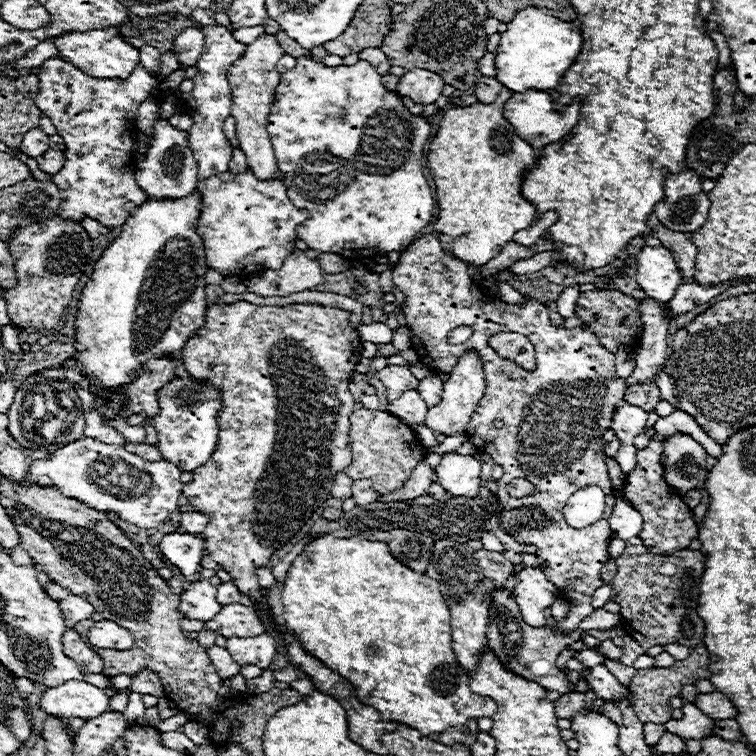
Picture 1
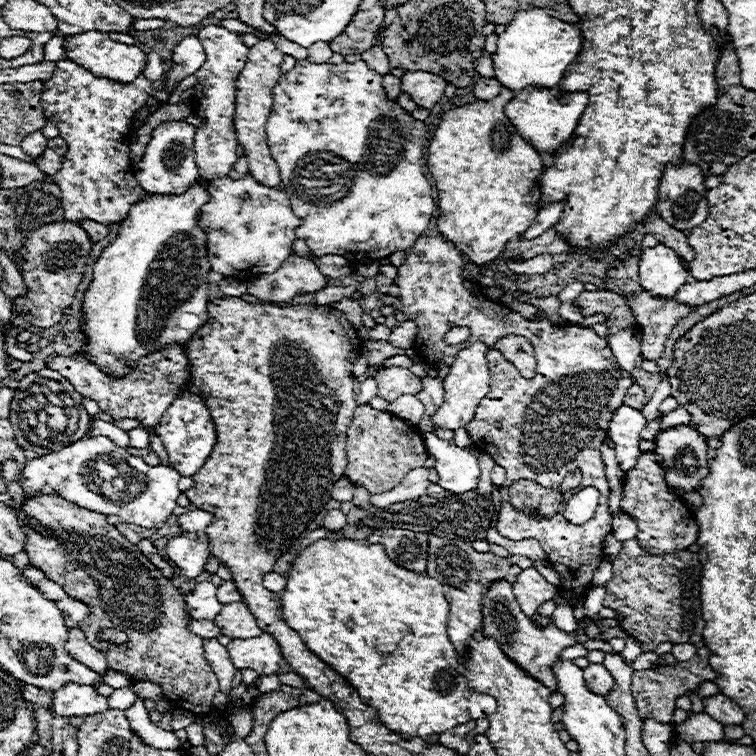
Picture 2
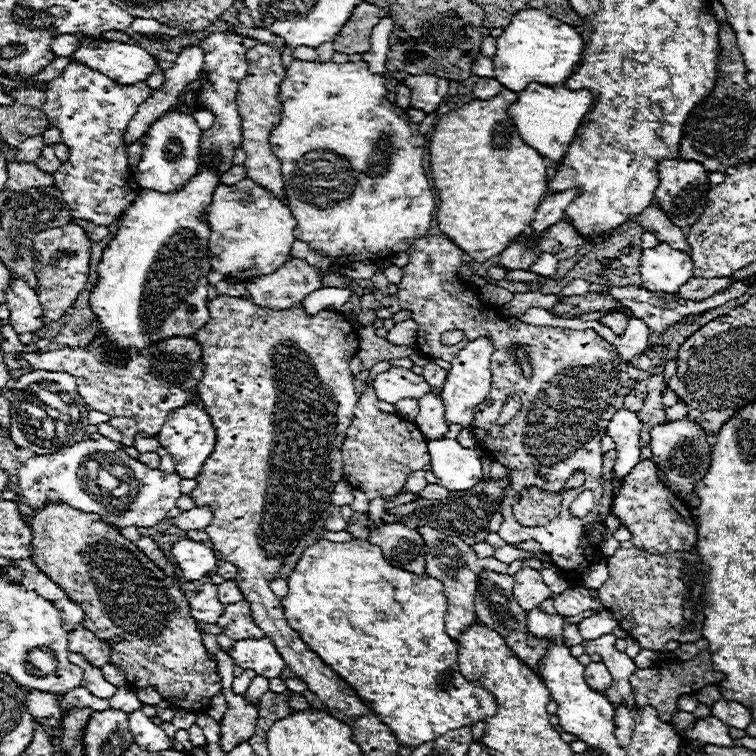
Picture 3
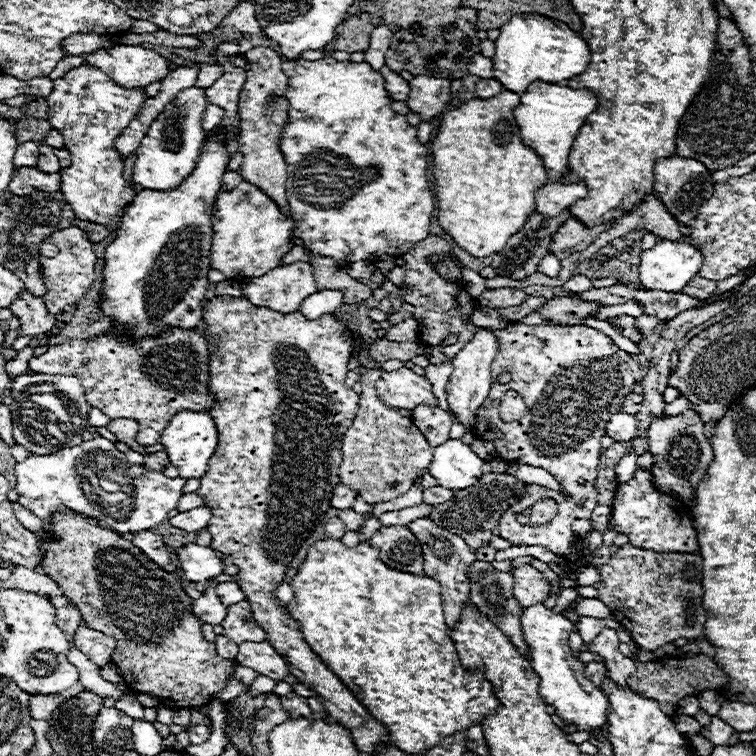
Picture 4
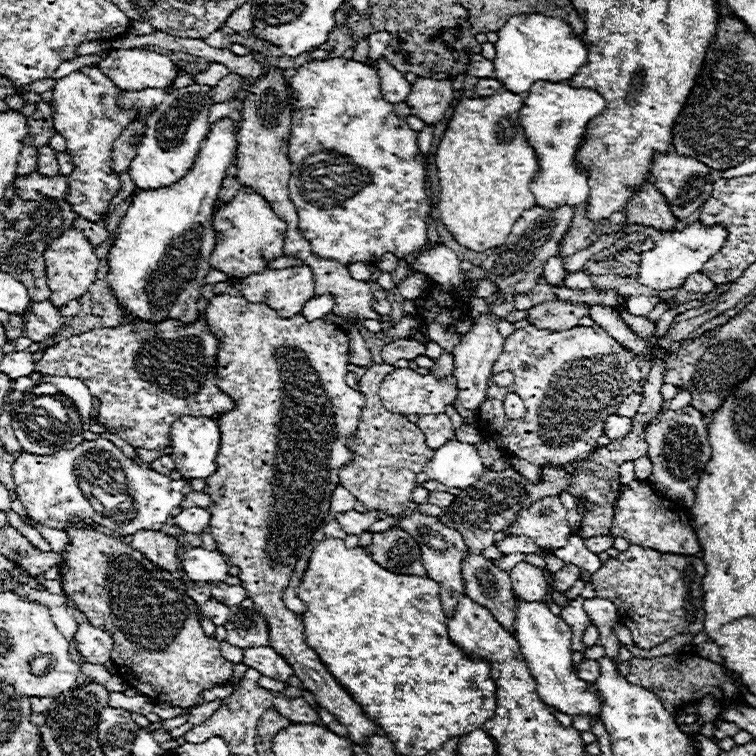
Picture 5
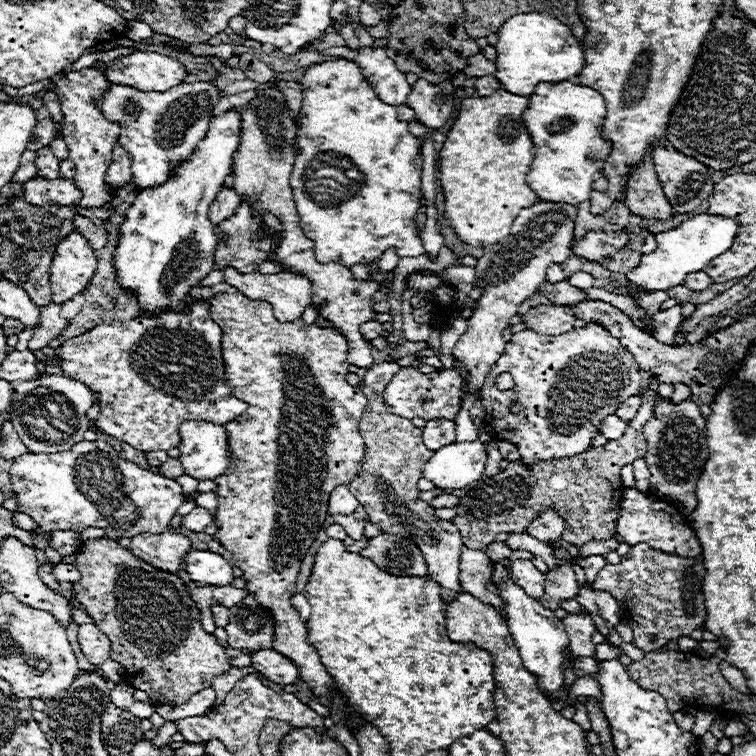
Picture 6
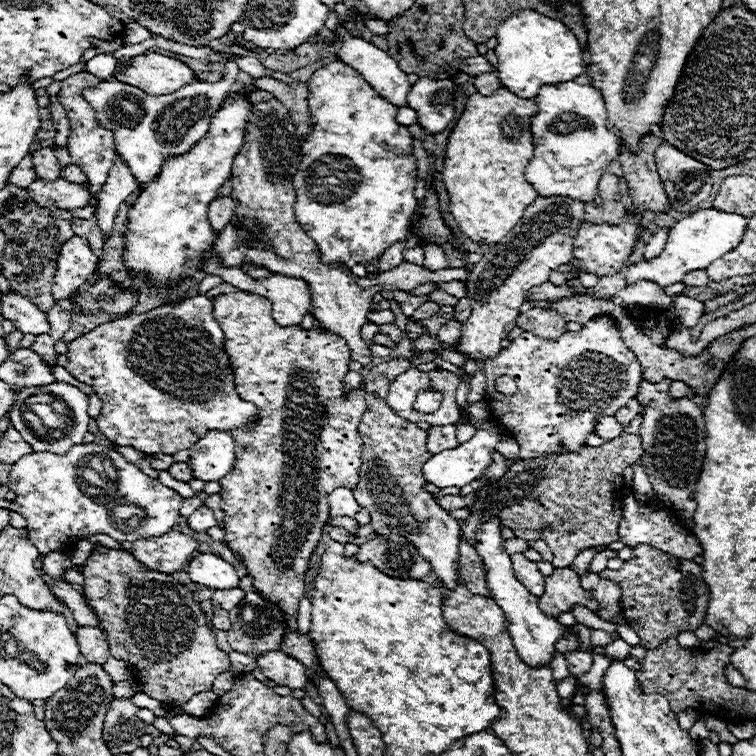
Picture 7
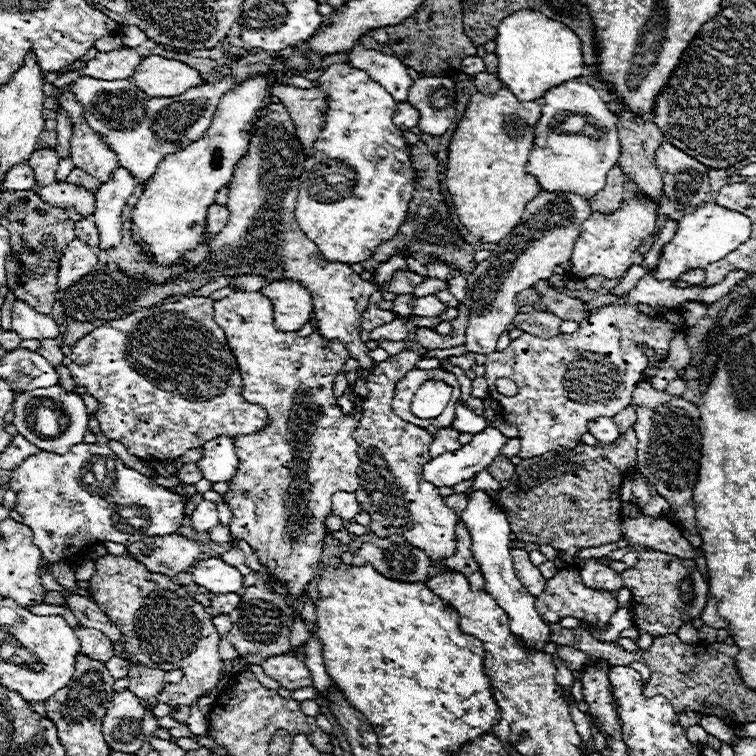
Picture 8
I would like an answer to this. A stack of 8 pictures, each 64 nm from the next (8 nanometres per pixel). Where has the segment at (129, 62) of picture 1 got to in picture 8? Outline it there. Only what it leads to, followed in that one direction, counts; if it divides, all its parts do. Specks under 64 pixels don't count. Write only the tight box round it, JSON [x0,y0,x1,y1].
[130,56,204,98]

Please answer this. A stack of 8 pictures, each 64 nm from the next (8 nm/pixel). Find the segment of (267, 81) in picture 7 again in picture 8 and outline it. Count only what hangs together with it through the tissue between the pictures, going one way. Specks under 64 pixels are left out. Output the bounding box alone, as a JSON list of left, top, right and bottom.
[270,84,328,150]

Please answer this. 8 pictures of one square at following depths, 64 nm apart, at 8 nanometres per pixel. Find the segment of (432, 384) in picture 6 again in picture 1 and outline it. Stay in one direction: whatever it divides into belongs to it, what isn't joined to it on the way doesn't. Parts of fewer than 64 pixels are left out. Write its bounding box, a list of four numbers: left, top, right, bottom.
[376,366,418,402]

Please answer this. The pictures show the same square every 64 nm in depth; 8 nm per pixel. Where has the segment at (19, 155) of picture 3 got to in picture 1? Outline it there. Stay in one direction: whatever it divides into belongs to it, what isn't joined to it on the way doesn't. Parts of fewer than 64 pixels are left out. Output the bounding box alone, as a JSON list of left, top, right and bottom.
[20,128,48,158]

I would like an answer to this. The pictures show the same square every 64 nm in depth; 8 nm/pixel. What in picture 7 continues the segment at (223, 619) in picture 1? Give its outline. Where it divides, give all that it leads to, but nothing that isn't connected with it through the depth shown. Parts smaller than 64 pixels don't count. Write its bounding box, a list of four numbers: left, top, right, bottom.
[228,590,286,658]

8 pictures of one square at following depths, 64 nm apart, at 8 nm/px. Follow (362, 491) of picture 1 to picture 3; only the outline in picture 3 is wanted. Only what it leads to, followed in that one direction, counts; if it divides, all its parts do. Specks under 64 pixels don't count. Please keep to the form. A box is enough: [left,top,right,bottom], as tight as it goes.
[350,490,368,514]

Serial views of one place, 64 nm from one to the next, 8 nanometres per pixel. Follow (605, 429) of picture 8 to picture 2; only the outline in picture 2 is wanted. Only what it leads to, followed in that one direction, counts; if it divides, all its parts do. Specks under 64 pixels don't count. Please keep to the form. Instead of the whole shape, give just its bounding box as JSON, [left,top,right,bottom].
[608,406,646,470]

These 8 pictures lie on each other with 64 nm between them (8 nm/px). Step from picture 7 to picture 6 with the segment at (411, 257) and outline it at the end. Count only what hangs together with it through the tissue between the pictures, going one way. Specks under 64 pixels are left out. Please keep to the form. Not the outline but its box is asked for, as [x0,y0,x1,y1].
[290,58,426,268]

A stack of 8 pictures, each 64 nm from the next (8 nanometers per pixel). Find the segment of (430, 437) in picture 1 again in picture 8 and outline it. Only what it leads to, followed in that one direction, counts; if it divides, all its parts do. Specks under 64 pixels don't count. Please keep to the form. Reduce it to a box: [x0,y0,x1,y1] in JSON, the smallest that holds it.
[424,428,508,488]

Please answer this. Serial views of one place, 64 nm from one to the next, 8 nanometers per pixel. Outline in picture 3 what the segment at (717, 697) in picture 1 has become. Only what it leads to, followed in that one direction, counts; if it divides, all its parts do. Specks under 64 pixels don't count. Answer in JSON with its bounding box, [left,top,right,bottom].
[712,698,752,730]

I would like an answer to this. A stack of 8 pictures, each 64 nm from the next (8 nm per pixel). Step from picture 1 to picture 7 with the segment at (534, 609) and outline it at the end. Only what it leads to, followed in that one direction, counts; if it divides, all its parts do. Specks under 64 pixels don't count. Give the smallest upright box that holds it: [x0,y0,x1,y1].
[512,552,544,596]

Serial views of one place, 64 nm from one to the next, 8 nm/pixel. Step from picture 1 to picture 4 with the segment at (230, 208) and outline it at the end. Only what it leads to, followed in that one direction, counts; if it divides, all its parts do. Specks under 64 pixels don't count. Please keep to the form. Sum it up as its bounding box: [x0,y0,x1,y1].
[210,182,294,280]

